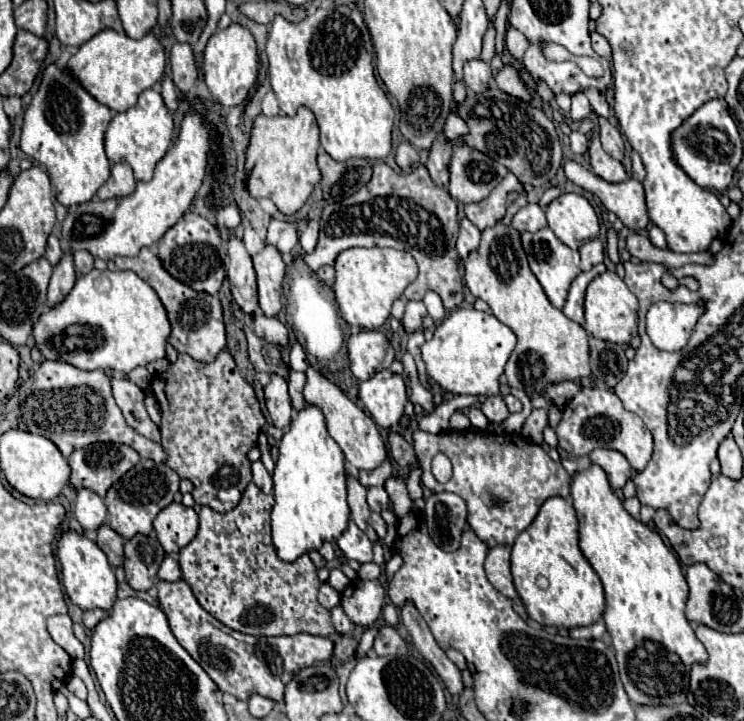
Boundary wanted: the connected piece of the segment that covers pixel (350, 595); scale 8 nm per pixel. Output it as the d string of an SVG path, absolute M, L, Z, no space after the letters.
M353 579L341 597L341 607L347 613L347 617L361 627L371 627L385 605L385 589L383 585L375 581L361 581Z

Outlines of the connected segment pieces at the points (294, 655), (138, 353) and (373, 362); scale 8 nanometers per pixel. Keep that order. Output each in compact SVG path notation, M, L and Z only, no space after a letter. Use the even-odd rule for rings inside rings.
M179 579L177 583L159 581L159 603L169 619L171 631L187 653L207 671L223 693L231 693L241 701L251 695L263 695L283 705L285 685L301 671L301 667L315 663L315 635L299 633L293 637L251 637L227 629L215 621L195 599L191 587Z
M93 269L87 275L79 277L73 291L53 309L47 309L33 327L33 339L45 359L65 361L79 369L115 369L119 373L129 373L139 365L147 365L151 361L165 357L165 347L169 343L171 327L167 311L153 291L141 277L133 271L99 271Z
M359 331L351 335L347 349L351 371L357 379L369 379L373 373L387 369L395 359L393 345L381 331Z

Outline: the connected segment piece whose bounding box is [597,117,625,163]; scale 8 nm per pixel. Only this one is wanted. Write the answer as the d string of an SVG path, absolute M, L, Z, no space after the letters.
M597 117L597 123L599 123L601 145L603 145L605 153L613 155L613 159L623 163L623 159L625 159L625 145L623 145L621 133L615 127L611 127L611 123L605 117Z

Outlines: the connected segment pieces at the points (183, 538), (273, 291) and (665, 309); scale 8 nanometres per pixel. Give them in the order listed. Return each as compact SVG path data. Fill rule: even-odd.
M171 503L161 511L153 523L157 539L167 553L179 553L185 545L189 545L199 527L199 515L181 503Z
M265 245L265 249L253 257L253 267L259 285L259 307L267 317L275 317L283 307L281 295L287 265L277 247Z
M658 302L647 311L647 333L655 347L663 351L681 351L697 319L703 315L703 303L681 305L681 303Z

